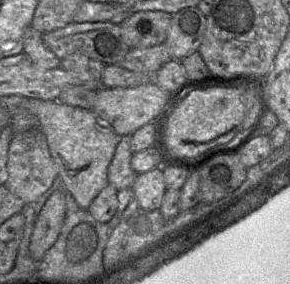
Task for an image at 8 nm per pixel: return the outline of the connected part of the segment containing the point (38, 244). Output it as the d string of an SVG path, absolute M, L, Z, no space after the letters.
M56 190L42 207L30 243L33 258L40 259L49 250L60 234L66 217L66 196L64 191Z

